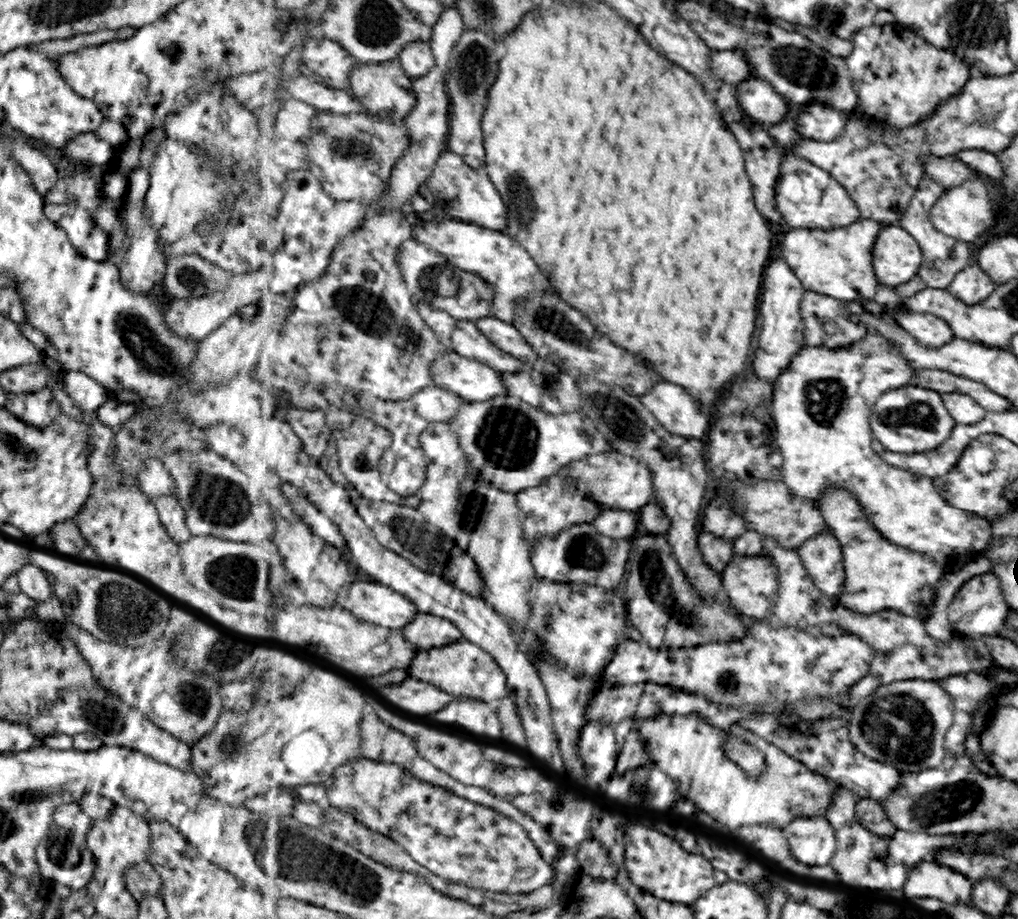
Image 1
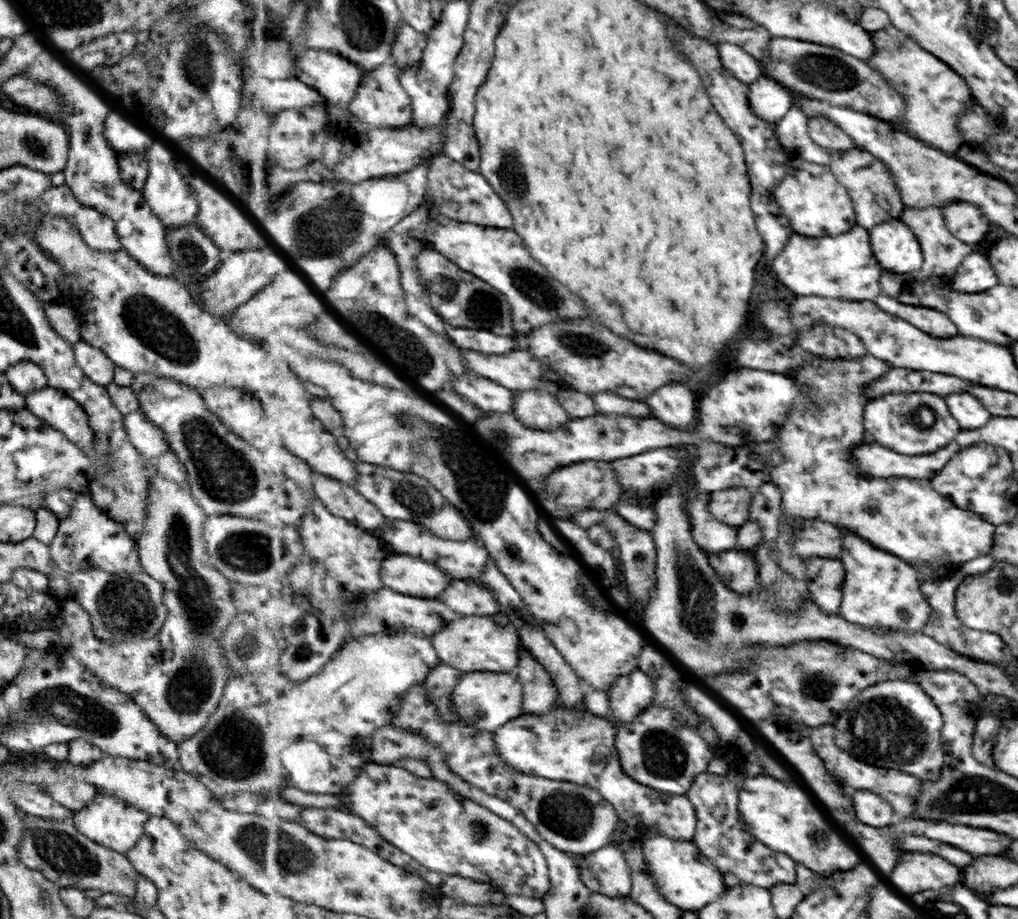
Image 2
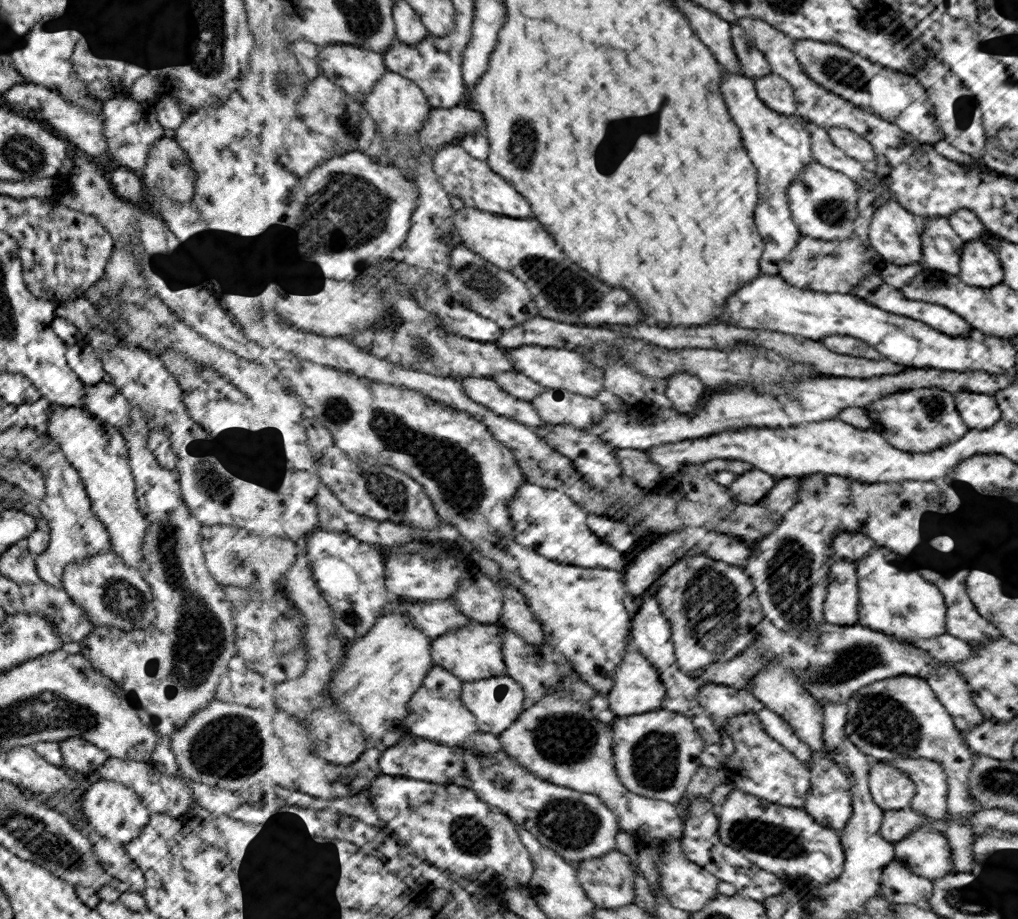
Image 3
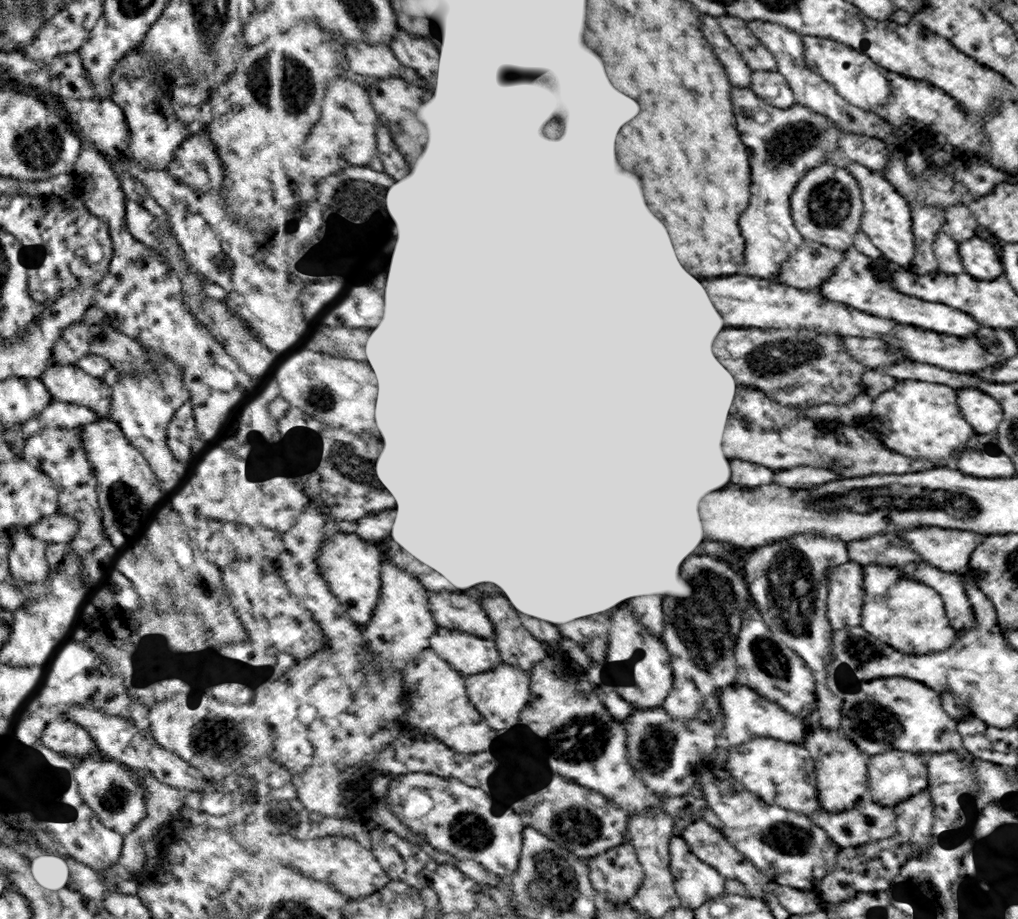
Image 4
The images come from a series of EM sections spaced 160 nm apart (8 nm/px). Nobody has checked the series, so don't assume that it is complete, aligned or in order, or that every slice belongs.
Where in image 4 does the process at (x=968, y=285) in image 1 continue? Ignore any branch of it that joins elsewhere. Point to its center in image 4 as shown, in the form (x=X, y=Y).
(x=981, y=259)

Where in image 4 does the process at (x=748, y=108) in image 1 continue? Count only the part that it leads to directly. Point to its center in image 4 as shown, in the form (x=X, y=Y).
(x=773, y=86)

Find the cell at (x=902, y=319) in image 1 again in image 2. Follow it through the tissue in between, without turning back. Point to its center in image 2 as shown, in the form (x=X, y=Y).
(x=938, y=326)

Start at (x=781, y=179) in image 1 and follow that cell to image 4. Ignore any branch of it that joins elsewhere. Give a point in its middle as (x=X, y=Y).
(x=828, y=203)

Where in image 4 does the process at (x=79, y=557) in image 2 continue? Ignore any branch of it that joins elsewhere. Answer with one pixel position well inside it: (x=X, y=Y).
(x=57, y=452)

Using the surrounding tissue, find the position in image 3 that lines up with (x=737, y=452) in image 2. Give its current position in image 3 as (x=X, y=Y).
(x=743, y=446)

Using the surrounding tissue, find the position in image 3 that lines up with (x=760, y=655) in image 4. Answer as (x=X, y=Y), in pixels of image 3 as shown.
(x=763, y=657)

